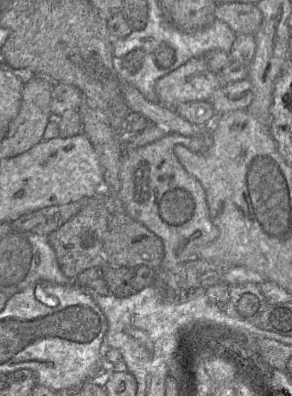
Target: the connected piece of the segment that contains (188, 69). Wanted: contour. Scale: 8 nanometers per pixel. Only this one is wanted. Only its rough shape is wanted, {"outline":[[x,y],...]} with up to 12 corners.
{"outline":[[196,57],[161,77],[156,94],[175,109],[209,101],[219,74]]}

